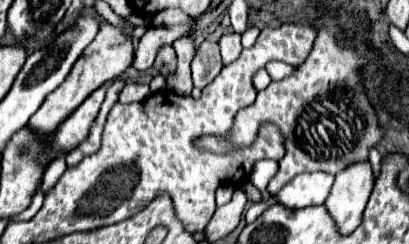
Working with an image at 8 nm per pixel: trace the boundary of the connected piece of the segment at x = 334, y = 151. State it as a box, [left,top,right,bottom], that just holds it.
[195,31,381,193]

